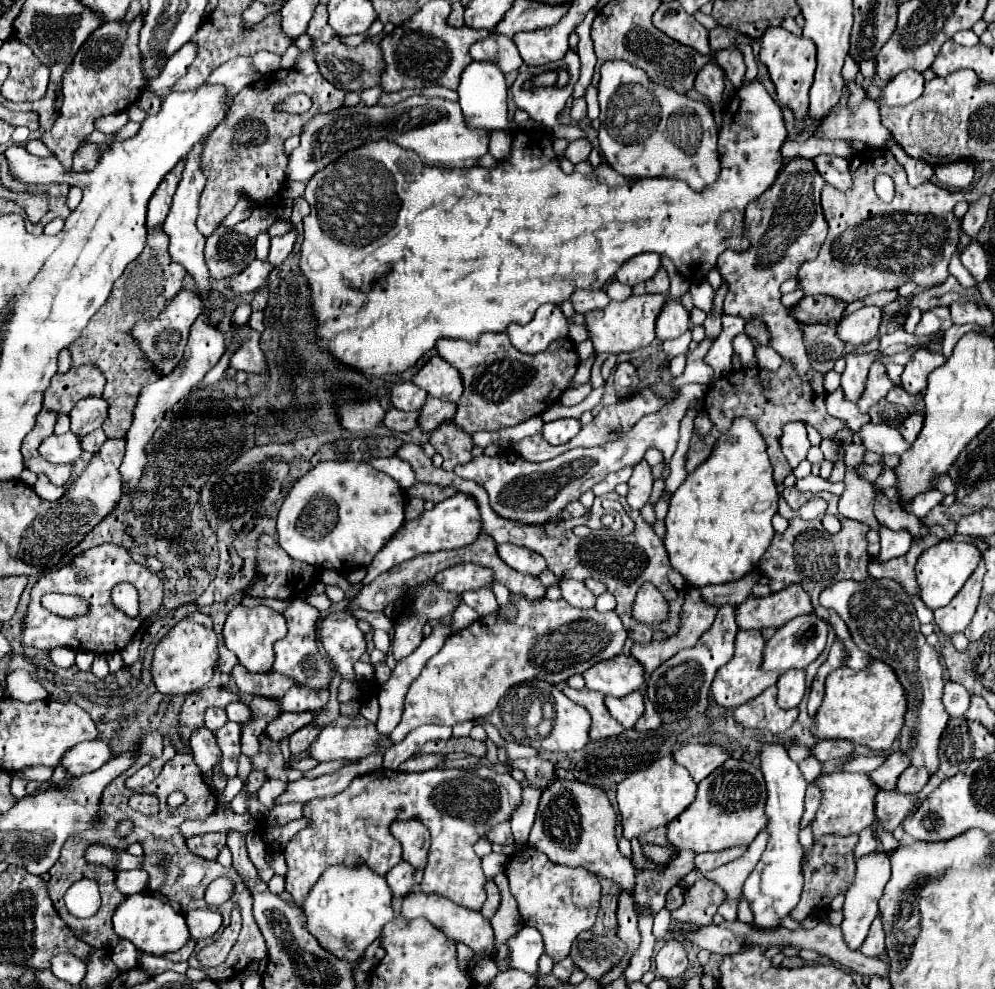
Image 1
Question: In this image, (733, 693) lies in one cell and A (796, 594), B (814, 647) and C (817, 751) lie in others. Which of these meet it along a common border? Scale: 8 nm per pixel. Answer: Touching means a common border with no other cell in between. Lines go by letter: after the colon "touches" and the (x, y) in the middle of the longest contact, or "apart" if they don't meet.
A: touches (750, 629)
B: touches (763, 658)
C: apart

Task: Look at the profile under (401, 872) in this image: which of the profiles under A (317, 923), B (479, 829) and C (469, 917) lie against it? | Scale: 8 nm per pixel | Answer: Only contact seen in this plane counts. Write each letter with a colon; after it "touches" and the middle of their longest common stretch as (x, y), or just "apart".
A: touches (388, 885)
B: touches (393, 866)
C: touches (408, 892)

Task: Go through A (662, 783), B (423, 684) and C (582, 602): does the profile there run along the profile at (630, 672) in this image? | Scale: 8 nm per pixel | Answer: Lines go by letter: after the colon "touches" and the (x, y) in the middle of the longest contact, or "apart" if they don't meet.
A: apart
B: touches (600, 661)
C: apart

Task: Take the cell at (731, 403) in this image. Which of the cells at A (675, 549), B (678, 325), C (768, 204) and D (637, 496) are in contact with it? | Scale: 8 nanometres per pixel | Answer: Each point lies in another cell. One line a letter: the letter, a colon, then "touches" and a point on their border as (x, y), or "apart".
A: touches (760, 436)
B: apart
C: touches (795, 368)
D: apart

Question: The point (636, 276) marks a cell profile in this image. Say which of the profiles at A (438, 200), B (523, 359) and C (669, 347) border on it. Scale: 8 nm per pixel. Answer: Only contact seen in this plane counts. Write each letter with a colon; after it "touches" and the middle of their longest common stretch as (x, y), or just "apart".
A: touches (635, 256)
B: apart
C: apart

